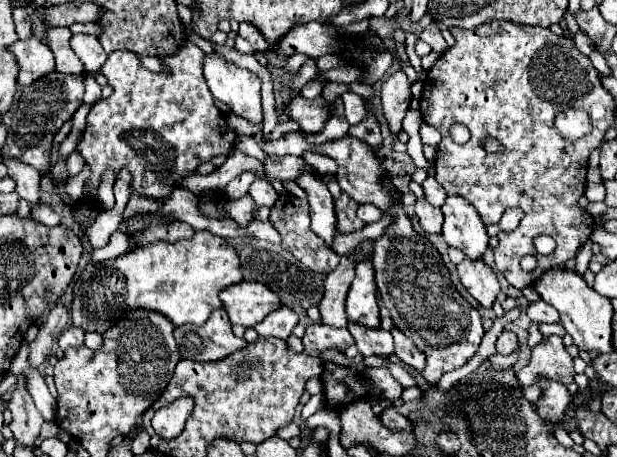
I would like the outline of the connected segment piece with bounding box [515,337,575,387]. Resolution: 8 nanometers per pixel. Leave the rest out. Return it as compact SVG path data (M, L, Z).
M545 337L531 353L529 367L515 373L517 383L523 386L530 386L535 383L537 375L547 375L555 381L561 381L569 385L573 381L573 359L567 353L567 347L563 345L561 337Z

